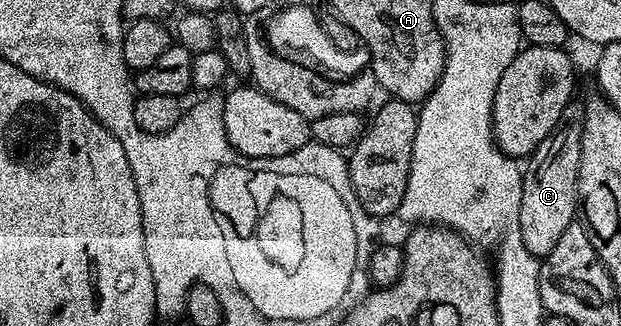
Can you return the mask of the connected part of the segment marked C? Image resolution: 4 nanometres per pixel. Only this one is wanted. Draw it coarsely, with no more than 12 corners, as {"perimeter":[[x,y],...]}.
{"perimeter":[[581,103],[528,158],[520,238],[552,254],[580,212]]}

